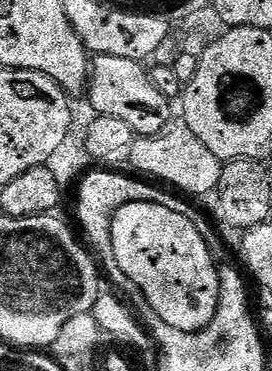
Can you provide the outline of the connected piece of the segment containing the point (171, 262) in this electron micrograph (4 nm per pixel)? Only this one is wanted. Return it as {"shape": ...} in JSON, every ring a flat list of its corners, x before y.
{"shape":[[130,203,114,212,110,232,119,269,128,273,130,282,144,293,148,305,152,305,172,329,194,331,206,327,214,319,218,308,218,267,210,244,204,241,188,217,158,203]]}

